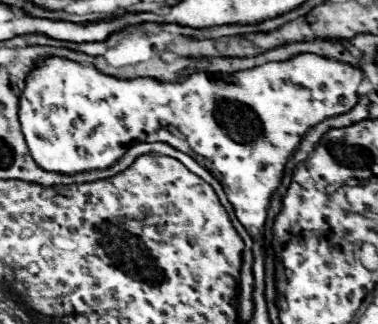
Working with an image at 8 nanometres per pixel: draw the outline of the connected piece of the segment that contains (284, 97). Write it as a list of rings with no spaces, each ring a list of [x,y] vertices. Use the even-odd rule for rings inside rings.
[[[304,53],[282,63],[266,63],[258,69],[234,73],[234,77],[226,75],[220,79],[208,73],[194,73],[178,83],[156,83],[146,77],[120,81],[98,73],[92,65],[50,57],[26,77],[18,115],[36,165],[60,175],[108,169],[122,159],[124,145],[154,141],[172,145],[206,167],[222,183],[238,221],[254,237],[264,233],[270,199],[278,189],[284,167],[290,155],[296,153],[302,137],[324,119],[350,111],[358,101],[356,89],[360,81],[360,69],[312,53]]]

